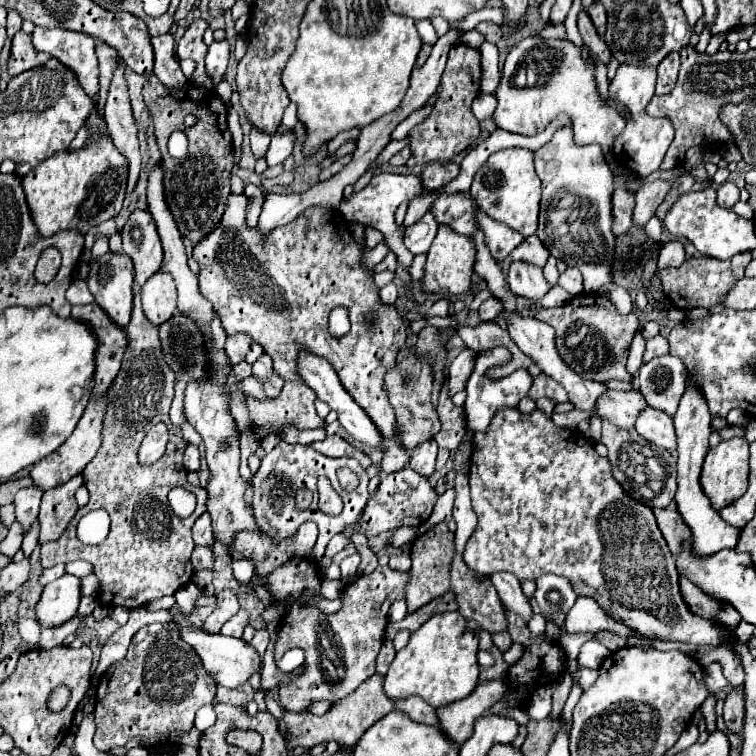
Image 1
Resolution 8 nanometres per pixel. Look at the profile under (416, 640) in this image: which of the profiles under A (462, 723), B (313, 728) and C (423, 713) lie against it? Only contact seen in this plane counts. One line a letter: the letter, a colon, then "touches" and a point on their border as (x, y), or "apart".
A: touches (460, 699)
B: touches (384, 690)
C: touches (419, 697)

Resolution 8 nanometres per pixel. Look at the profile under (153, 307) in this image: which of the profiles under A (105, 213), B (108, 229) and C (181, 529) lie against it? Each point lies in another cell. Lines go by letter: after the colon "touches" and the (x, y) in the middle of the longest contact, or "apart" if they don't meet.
A: apart
B: apart
C: touches (143, 312)

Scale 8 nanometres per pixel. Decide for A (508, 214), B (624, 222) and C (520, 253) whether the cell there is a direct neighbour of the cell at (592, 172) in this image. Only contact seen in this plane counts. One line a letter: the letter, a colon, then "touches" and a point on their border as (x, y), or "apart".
A: touches (540, 191)
B: touches (612, 213)
C: touches (542, 243)

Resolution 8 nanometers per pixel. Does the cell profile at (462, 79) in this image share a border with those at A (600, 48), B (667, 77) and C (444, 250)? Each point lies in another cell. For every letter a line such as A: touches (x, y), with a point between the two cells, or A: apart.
A: apart
B: apart
C: apart

